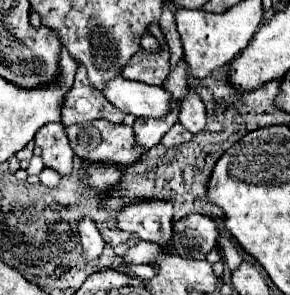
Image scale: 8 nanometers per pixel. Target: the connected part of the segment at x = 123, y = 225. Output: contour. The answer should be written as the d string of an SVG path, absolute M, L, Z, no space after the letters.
M163 200L133 202L115 214L119 230L135 234L137 240L153 242L163 252L171 252L173 204Z

